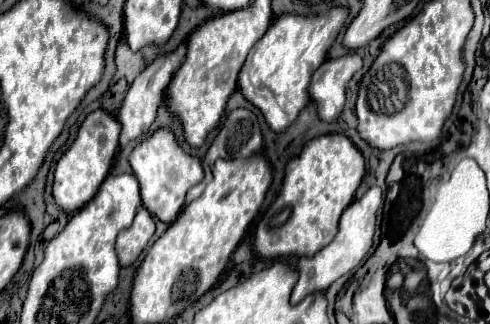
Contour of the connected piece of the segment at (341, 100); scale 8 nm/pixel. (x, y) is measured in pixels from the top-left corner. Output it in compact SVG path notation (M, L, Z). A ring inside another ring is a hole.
M348 54L342 58L326 60L312 74L312 84L308 92L318 106L318 116L324 122L332 122L340 116L346 104L346 86L360 68L362 58L358 54Z

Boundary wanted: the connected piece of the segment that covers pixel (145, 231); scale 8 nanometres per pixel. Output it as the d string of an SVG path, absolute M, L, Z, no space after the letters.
M140 208L136 212L132 226L128 226L118 234L116 254L120 266L130 266L140 256L140 252L144 250L144 246L150 242L152 236L154 236L154 218L146 208Z

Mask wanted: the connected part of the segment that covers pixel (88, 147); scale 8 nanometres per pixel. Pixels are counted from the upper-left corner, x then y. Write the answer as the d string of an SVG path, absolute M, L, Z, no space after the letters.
M96 110L86 116L86 120L82 122L82 126L78 130L74 144L68 148L68 152L56 164L52 196L54 196L56 206L62 212L74 214L80 208L84 208L84 204L88 204L88 200L92 200L92 196L96 196L96 192L98 192L102 180L106 178L106 174L110 172L110 166L118 152L118 136L120 136L120 124L106 110Z

